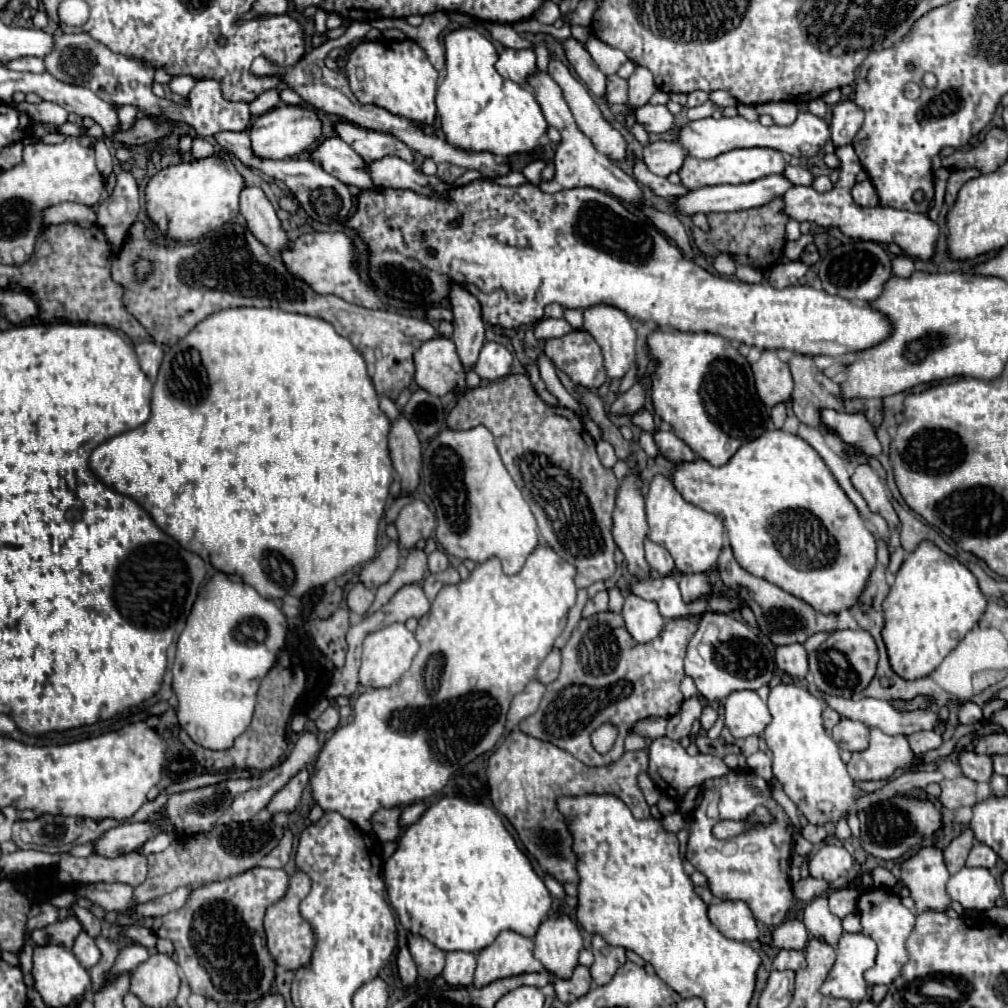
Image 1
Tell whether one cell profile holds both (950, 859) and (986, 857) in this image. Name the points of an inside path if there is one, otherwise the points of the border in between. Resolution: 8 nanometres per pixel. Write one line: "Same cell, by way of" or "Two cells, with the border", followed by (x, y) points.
Two cells, with the border (965, 867), (969, 852), (972, 850), (972, 847), (974, 846), (974, 841), (976, 841)

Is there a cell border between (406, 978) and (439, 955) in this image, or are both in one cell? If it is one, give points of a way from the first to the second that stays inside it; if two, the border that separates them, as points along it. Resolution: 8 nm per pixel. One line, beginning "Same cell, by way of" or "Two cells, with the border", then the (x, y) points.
Two cells, with the border (404, 941), (408, 943), (409, 952), (411, 953), (413, 960), (415, 961), (418, 970), (419, 980)

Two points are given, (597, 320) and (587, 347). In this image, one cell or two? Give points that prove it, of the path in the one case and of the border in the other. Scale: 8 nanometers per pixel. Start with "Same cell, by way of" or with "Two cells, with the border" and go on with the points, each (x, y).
Two cells, with the border (582, 329), (591, 334), (595, 342), (601, 347), (609, 380)

